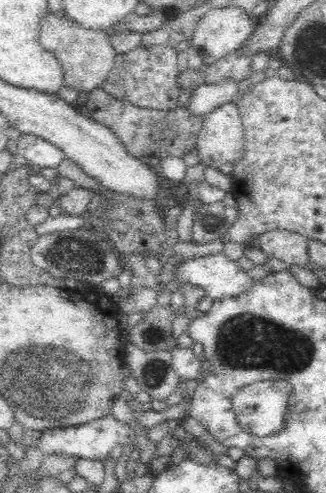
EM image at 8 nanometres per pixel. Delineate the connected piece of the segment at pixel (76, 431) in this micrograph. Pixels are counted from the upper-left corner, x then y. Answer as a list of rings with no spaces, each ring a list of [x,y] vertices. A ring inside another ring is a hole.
[[[107,415],[76,427],[42,430],[36,448],[46,456],[66,454],[74,456],[76,459],[104,460],[109,457],[108,455],[112,453],[114,447],[133,444],[135,442],[133,433],[134,431],[129,425],[114,419],[111,415]]]

